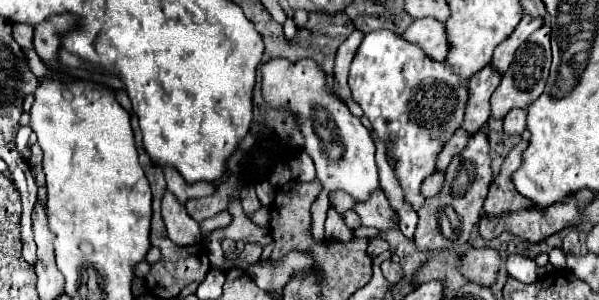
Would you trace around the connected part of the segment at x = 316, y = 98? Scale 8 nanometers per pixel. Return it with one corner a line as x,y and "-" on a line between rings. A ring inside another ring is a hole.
275,58
265,62
261,72
263,72
263,98
267,100
267,104
271,104
273,108
291,108
291,112
299,116
299,128
303,128
303,136
305,136
305,152
313,158
317,168
317,178
323,184
321,193
311,206
311,232
313,236
317,236
317,240
323,240
325,238
323,224
330,207
329,192
343,190
351,194
357,202
365,202
375,190
381,190
379,170
375,162
375,142
371,138
371,132
361,124
361,120
353,116
337,96
331,96
331,92
323,88
323,72
319,72
319,66
313,60
301,60
293,64
289,60

